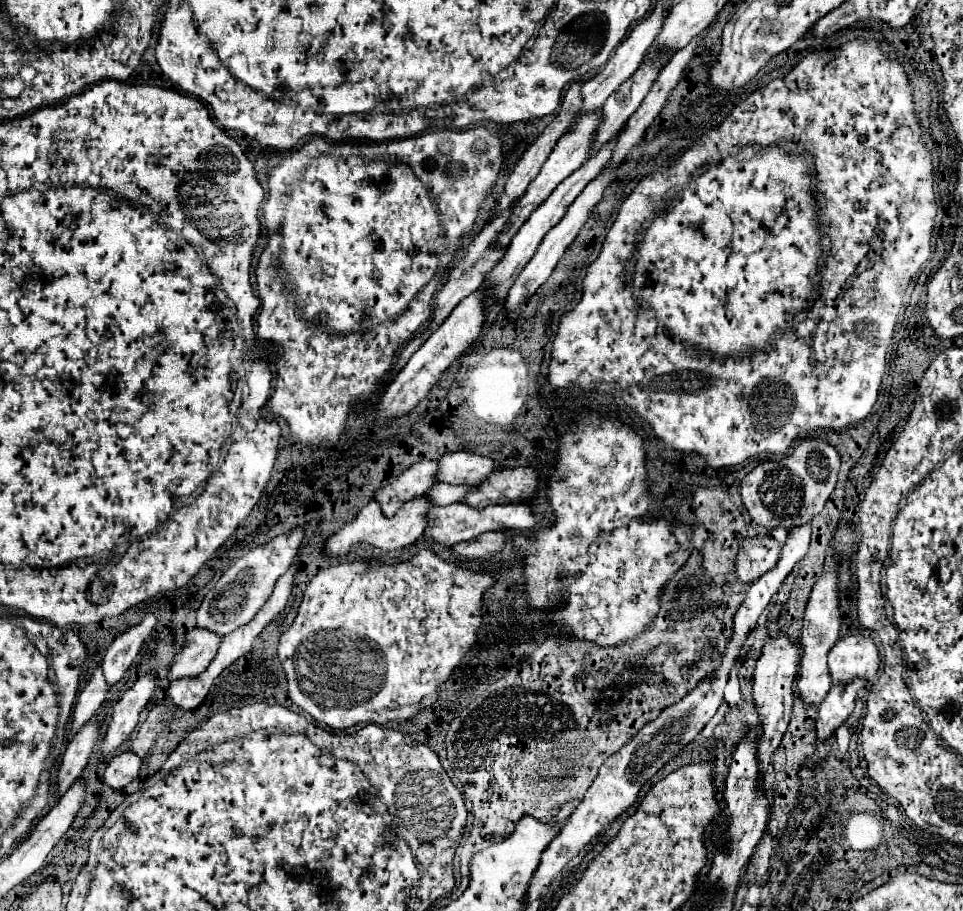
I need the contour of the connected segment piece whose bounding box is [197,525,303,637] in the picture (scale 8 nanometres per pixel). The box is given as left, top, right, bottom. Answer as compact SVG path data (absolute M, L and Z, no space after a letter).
M297 525L289 533L277 535L267 545L259 545L251 549L247 555L239 557L215 583L215 587L205 595L199 611L197 611L197 627L209 629L219 633L221 637L235 631L237 627L249 623L259 609L265 605L265 601L271 597L275 581L289 569L293 563L293 557L297 553L297 547L303 539L303 527Z

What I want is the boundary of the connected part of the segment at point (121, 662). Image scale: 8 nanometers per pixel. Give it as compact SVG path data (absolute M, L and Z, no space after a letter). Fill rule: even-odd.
M147 613L139 625L127 629L125 633L121 633L107 649L105 657L103 657L103 673L109 685L117 683L119 679L123 679L125 671L129 669L129 665L133 663L135 655L139 653L141 645L145 643L145 639L151 635L153 627L157 625L157 619L153 613Z

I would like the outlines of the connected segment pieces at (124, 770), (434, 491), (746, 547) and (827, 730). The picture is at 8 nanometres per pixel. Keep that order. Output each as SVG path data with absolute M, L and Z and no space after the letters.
M123 751L119 755L115 755L109 763L107 769L103 773L105 783L109 783L113 789L125 789L137 775L141 769L141 757L137 757L137 753L133 751Z
M437 483L437 487L431 487L427 491L429 497L433 497L433 503L437 505L449 505L449 503L457 503L463 501L469 491L473 491L477 487L469 487L469 485L445 485L445 483Z
M769 535L743 539L735 557L735 575L743 585L751 585L767 573L779 559L779 541Z
M857 679L849 685L831 685L825 701L817 707L817 737L827 739L853 711L857 691L865 687L865 681Z

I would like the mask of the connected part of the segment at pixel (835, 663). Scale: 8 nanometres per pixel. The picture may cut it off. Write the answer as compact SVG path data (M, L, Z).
M869 635L841 637L829 651L833 683L849 683L855 677L873 679L879 671L879 649Z

